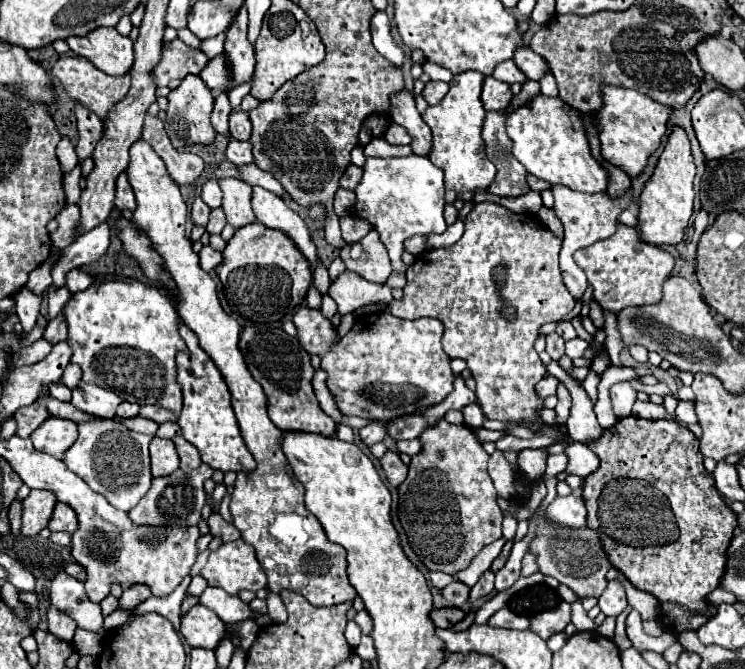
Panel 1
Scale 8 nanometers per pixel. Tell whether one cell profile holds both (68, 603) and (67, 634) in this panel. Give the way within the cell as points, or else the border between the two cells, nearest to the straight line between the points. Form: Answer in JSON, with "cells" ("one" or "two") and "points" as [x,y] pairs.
{"cells":"two","points":[[52,605],[54,605],[61,613],[64,613],[66,614],[66,616],[69,616],[77,624],[77,627]]}

